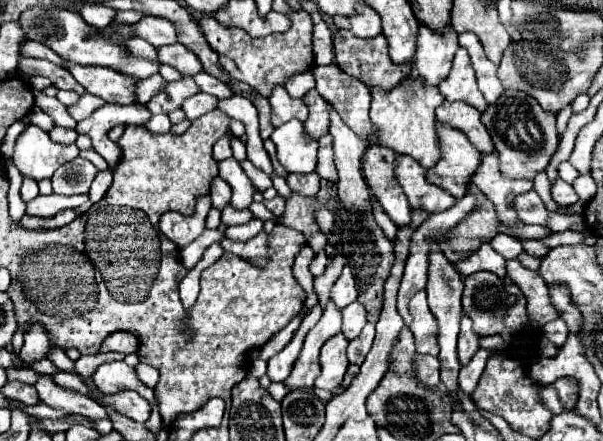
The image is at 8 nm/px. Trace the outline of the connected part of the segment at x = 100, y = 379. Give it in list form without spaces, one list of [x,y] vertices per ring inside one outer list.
[[[108,362],[108,364],[102,364],[94,372],[92,382],[98,386],[98,390],[102,394],[116,394],[116,392],[122,392],[122,390],[136,390],[150,404],[155,402],[154,390],[146,388],[138,380],[136,370],[130,368],[126,362]]]

